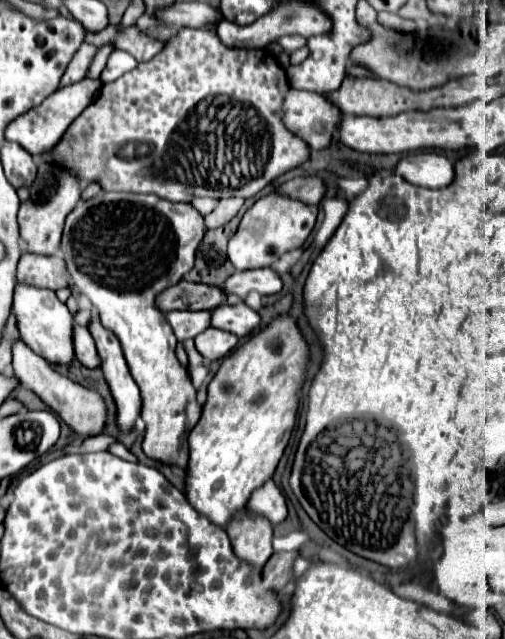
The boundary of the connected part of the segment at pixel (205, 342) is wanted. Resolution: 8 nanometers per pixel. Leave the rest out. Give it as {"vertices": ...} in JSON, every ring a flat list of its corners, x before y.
{"vertices":[[209,327,207,331,199,333,193,341,195,341,195,349,203,355,205,361,217,361,227,357,237,347,239,339,227,331]]}

